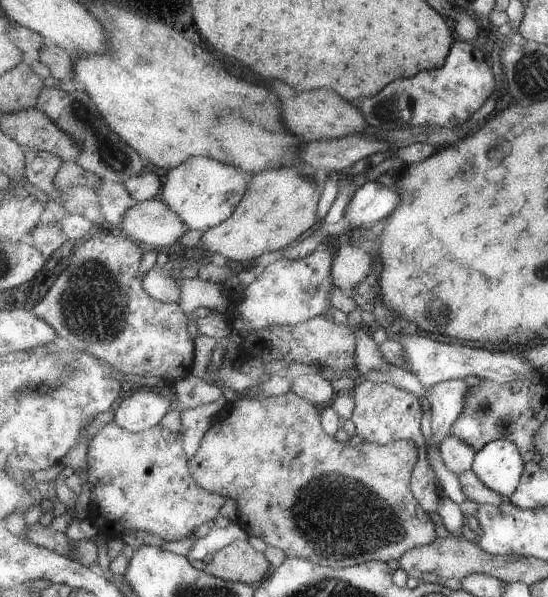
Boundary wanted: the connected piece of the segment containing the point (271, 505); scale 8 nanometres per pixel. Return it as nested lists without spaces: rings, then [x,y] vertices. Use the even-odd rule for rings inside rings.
[[[286,392],[281,396],[261,396],[255,398],[235,397],[227,401],[226,407],[213,417],[212,425],[202,438],[202,443],[196,455],[189,460],[190,471],[196,478],[198,485],[215,494],[222,494],[227,500],[234,499],[239,507],[238,523],[245,529],[249,536],[259,537],[268,546],[281,549],[288,558],[304,558],[318,565],[333,568],[348,568],[372,560],[381,562],[399,560],[411,549],[427,546],[438,539],[436,525],[432,517],[421,506],[421,502],[414,495],[411,481],[413,471],[419,460],[419,449],[413,441],[400,440],[387,446],[370,444],[361,441],[354,446],[351,443],[338,442],[334,437],[324,431],[321,422],[322,407],[313,404],[305,398],[298,397],[296,392]]]

